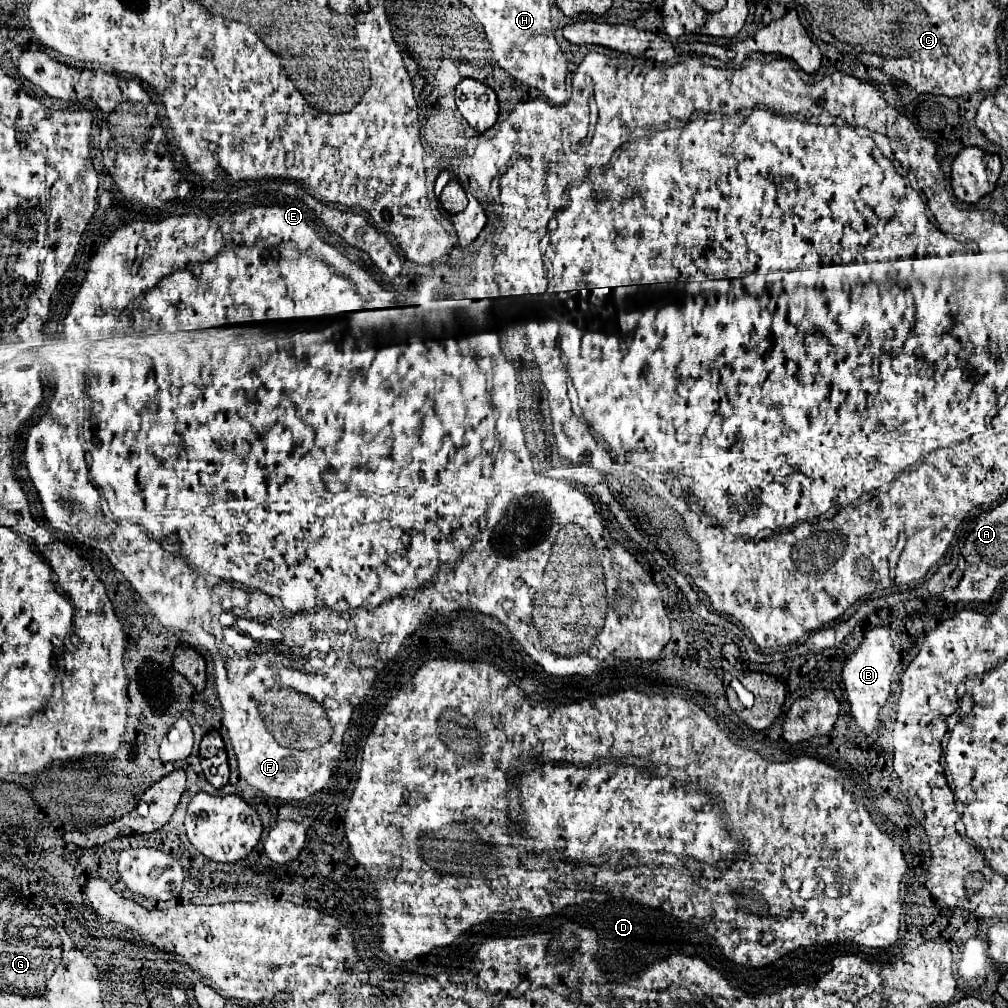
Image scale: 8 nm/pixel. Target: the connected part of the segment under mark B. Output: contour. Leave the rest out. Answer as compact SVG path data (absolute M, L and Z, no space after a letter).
M872 626L864 632L864 640L858 646L858 650L844 660L842 682L844 682L846 692L848 692L852 716L858 722L860 732L866 736L872 736L876 732L878 714L880 714L882 706L886 704L894 686L900 694L900 672L904 670L900 656L902 656L900 654L900 639L895 639L895 642L892 641L890 630L886 626Z

